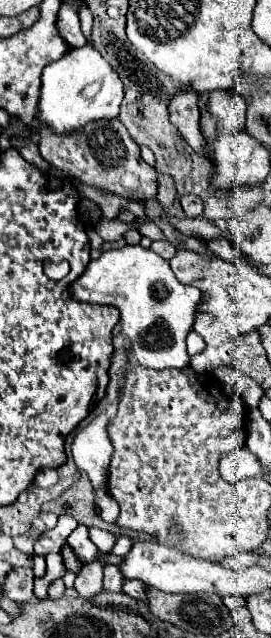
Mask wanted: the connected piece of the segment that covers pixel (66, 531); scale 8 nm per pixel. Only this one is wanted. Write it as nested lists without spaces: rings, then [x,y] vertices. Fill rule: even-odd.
[[[59,516],[59,522],[53,530],[47,530],[39,536],[39,540],[35,542],[35,554],[37,556],[47,556],[51,552],[61,552],[63,544],[67,542],[67,538],[71,536],[71,532],[77,528],[77,520],[73,516]]]

